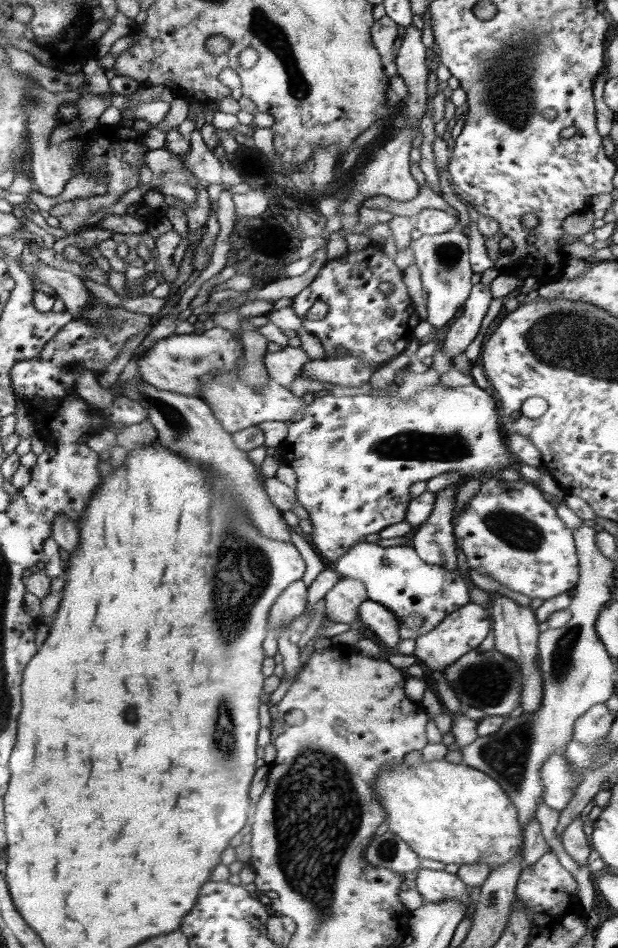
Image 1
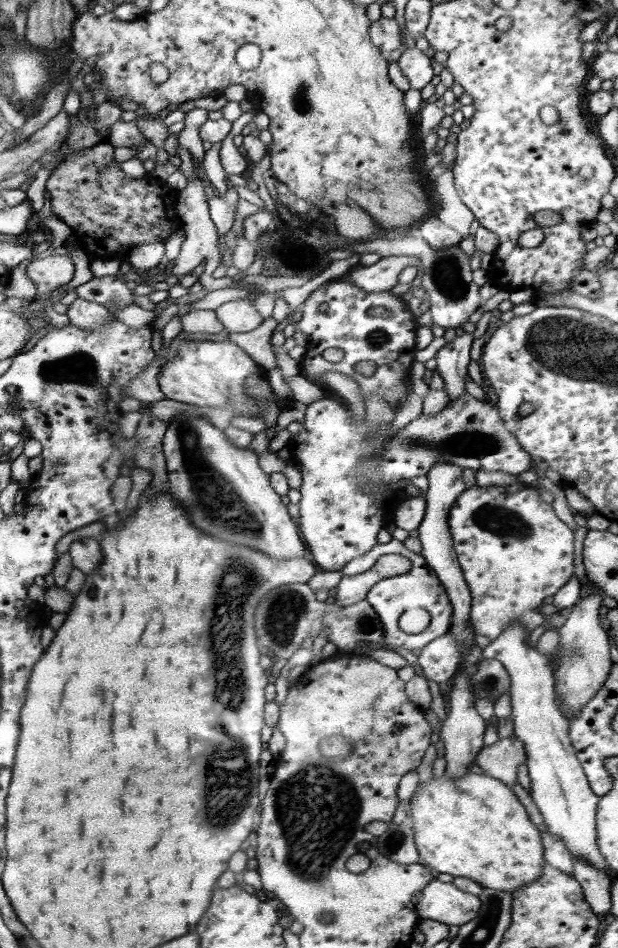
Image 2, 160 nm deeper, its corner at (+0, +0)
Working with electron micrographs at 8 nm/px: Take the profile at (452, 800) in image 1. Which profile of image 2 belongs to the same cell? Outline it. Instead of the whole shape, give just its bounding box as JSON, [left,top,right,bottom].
[406,771,544,892]

